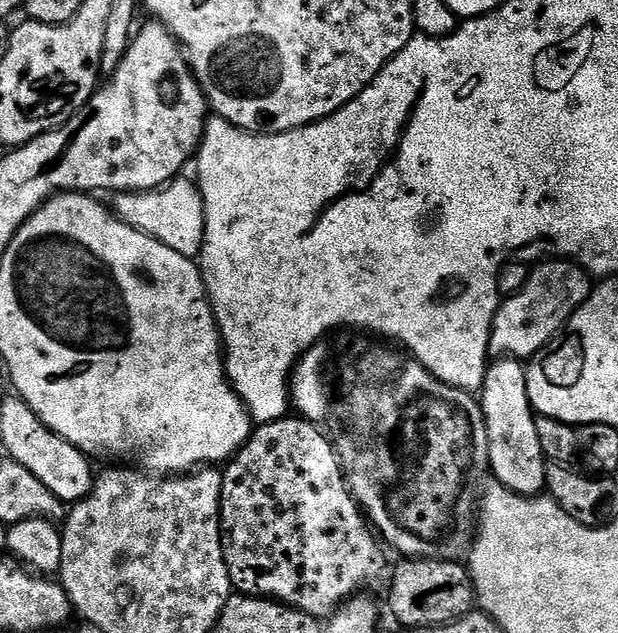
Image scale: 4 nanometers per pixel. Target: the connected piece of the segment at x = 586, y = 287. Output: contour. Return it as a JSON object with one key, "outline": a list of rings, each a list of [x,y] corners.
{"outline":[[[549,257],[537,262],[528,272],[526,285],[522,285],[518,294],[507,296],[496,311],[496,316],[492,322],[490,341],[488,342],[489,356],[511,357],[527,361],[532,356],[537,355],[547,343],[552,342],[563,331],[573,313],[592,296],[593,286],[593,276],[570,259]]]}

